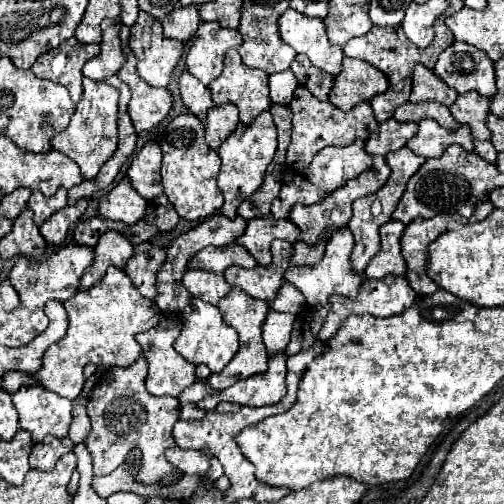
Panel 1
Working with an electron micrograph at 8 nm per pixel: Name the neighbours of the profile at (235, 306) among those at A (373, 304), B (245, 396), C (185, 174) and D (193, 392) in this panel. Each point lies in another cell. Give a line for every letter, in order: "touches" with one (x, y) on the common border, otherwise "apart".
A: apart
B: touches (247, 377)
C: apart
D: touches (209, 385)

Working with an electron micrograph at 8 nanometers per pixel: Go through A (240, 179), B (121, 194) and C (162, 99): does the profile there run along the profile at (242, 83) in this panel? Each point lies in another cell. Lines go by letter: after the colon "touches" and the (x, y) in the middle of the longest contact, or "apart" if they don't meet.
A: touches (254, 118)
B: apart
C: apart

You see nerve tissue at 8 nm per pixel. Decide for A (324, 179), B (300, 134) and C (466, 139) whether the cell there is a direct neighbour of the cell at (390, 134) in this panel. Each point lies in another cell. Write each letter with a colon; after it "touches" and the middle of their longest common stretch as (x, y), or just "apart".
A: touches (366, 150)
B: touches (372, 132)
C: touches (412, 136)

